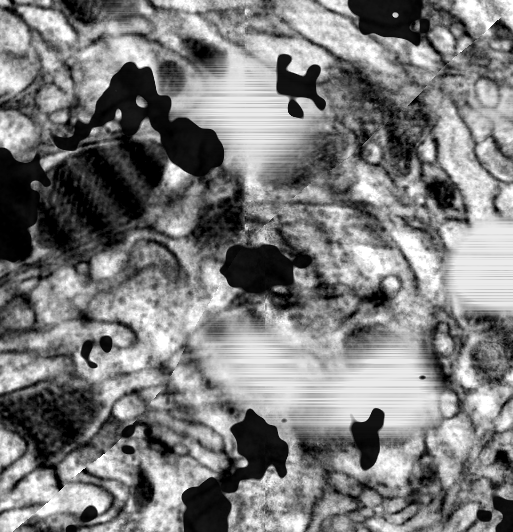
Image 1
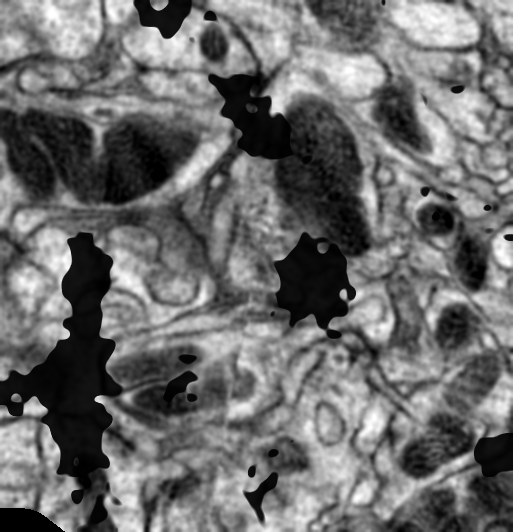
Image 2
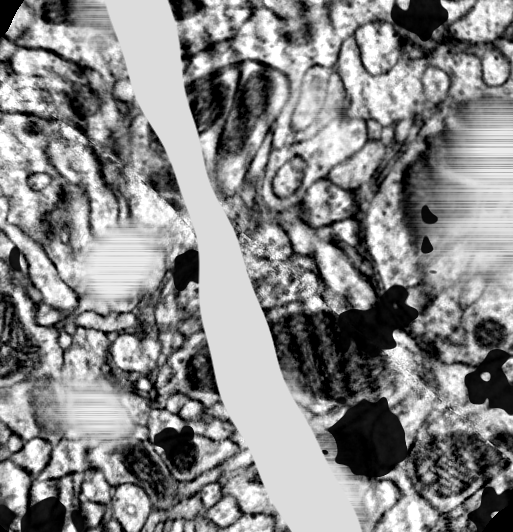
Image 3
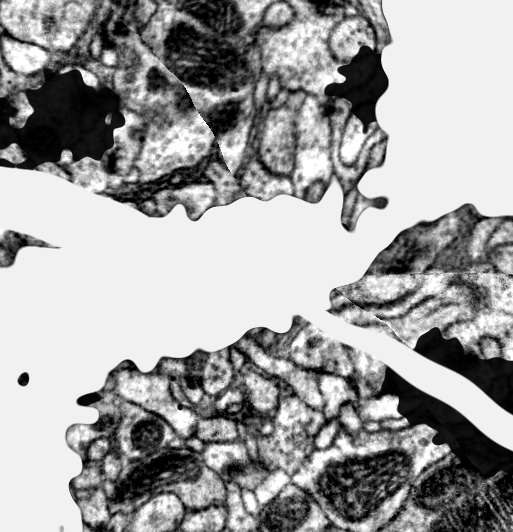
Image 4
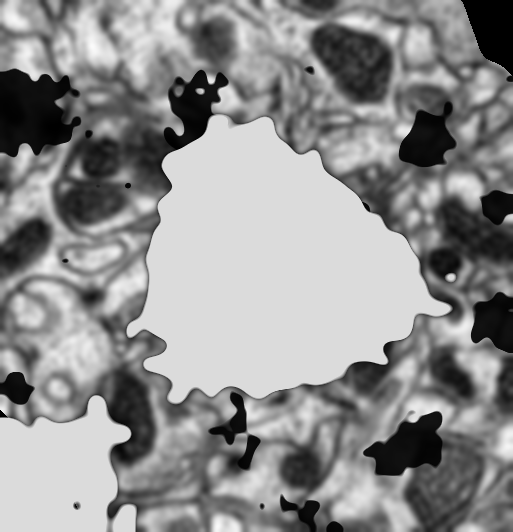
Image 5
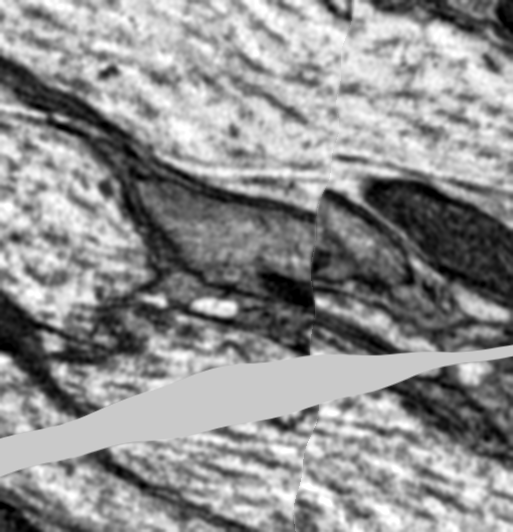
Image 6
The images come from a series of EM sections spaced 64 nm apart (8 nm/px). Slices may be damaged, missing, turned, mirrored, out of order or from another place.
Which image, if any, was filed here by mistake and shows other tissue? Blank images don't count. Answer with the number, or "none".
6

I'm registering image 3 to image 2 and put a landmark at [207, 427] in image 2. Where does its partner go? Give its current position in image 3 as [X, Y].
[128, 149]

